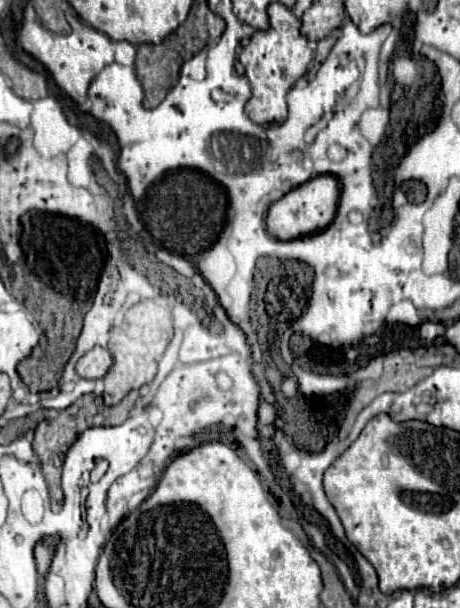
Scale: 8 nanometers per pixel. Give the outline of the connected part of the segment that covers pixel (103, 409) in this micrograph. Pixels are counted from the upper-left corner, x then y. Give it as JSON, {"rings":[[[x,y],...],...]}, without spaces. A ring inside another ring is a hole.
{"rings":[[[131,390],[117,406],[103,406],[101,396],[95,394],[87,394],[83,398],[79,398],[73,406],[69,406],[67,410],[61,410],[57,418],[53,420],[43,420],[37,430],[35,430],[35,440],[33,440],[33,450],[41,460],[41,468],[43,468],[43,476],[47,480],[47,484],[51,486],[51,490],[59,490],[59,480],[61,480],[61,466],[63,466],[63,458],[67,448],[75,442],[77,434],[83,432],[85,428],[91,426],[115,426],[127,420],[129,410],[133,408],[135,400],[139,398],[139,390]]]}

